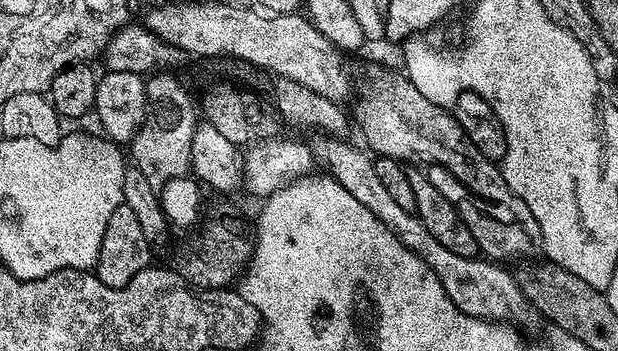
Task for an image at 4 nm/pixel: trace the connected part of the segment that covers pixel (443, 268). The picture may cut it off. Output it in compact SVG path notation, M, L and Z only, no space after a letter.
M334 136L329 140L330 146L313 147L313 157L317 161L319 158L330 169L327 170L329 177L336 179L349 194L356 196L356 200L360 200L360 204L371 210L400 241L421 256L426 267L440 280L452 304L460 308L460 312L464 312L469 318L485 318L496 322L514 320L510 318L521 312L524 299L517 277L511 271L509 274L505 265L483 260L481 257L465 258L456 256L456 252L448 252L448 248L444 248L444 244L440 244L440 240L436 240L436 236L432 236L432 232L424 228L417 216L404 212L404 208L400 208L400 204L392 200L391 194L376 176L376 168L369 157L366 159L356 147L341 142L341 137Z

